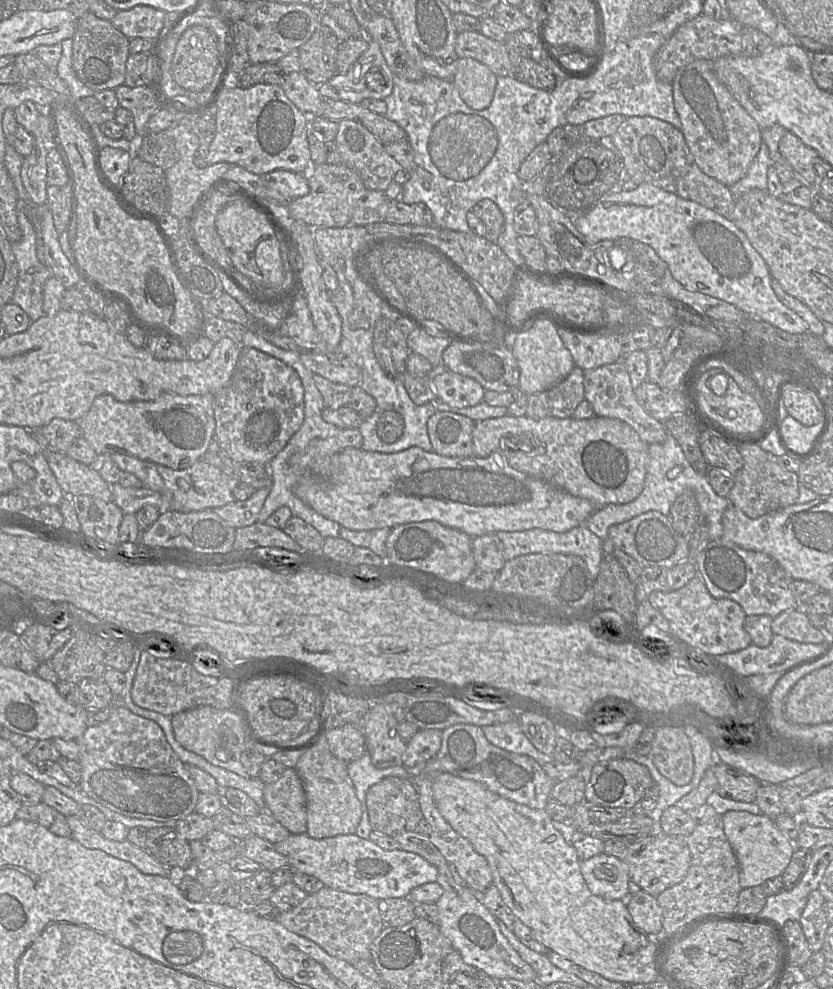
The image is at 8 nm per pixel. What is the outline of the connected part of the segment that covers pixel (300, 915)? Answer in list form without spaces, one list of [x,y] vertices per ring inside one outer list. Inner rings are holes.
[[[324,886],[293,909],[279,913],[275,919],[289,931],[315,942],[331,956],[355,964],[372,958],[371,944],[384,929],[377,901],[363,894]]]

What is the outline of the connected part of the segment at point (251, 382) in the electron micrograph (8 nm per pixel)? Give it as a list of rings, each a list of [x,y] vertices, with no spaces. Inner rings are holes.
[[[242,348],[240,358],[231,380],[214,397],[214,417],[216,422],[215,439],[220,448],[236,464],[250,462],[268,465],[269,462],[286,446],[291,437],[300,429],[304,421],[304,388],[296,371],[284,362],[254,348]]]

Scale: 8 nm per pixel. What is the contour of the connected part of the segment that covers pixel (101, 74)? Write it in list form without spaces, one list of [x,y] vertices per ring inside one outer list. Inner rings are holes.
[[[86,12],[77,19],[76,31],[72,38],[72,68],[76,77],[94,92],[115,90],[124,85],[129,41],[130,39],[117,30],[110,21]]]

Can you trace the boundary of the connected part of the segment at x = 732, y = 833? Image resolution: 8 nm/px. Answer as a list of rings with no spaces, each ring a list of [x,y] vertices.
[[[728,811],[722,816],[722,822],[724,834],[737,858],[742,889],[760,886],[768,879],[781,877],[791,861],[795,846],[781,833],[771,818],[746,811]]]

